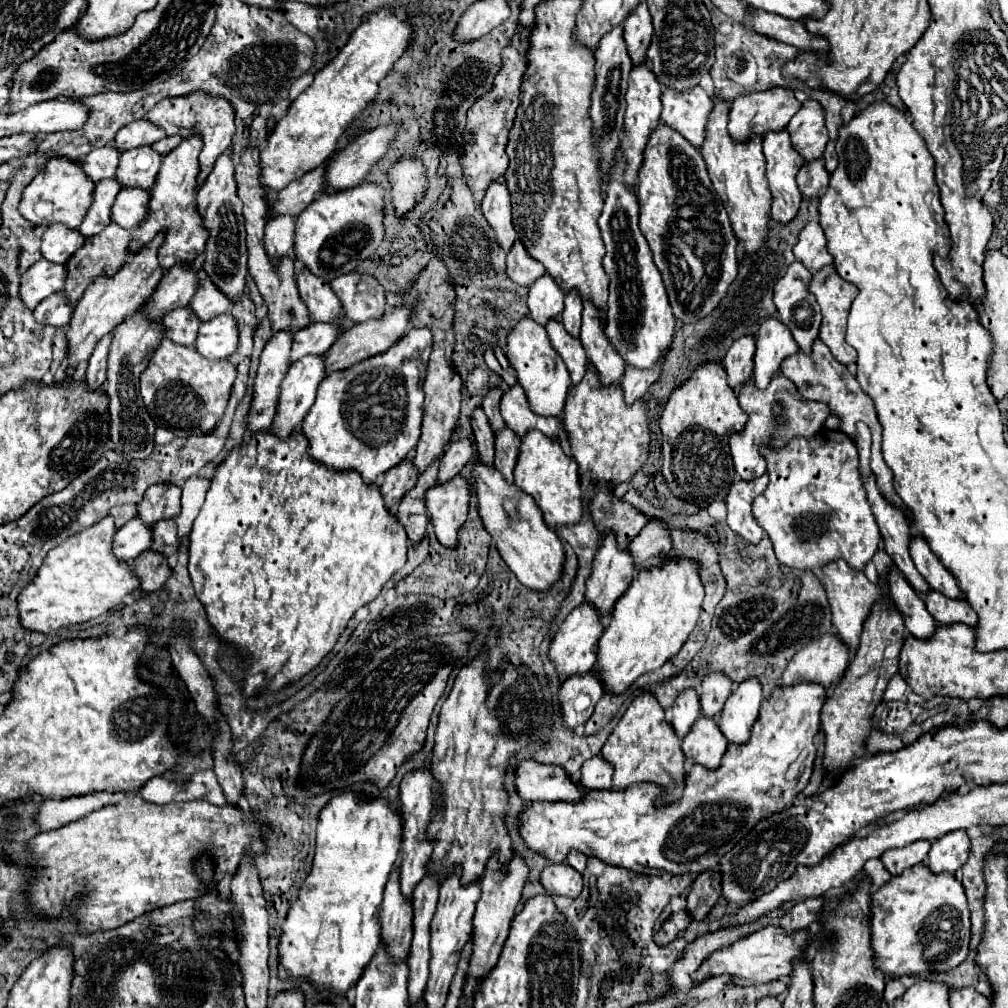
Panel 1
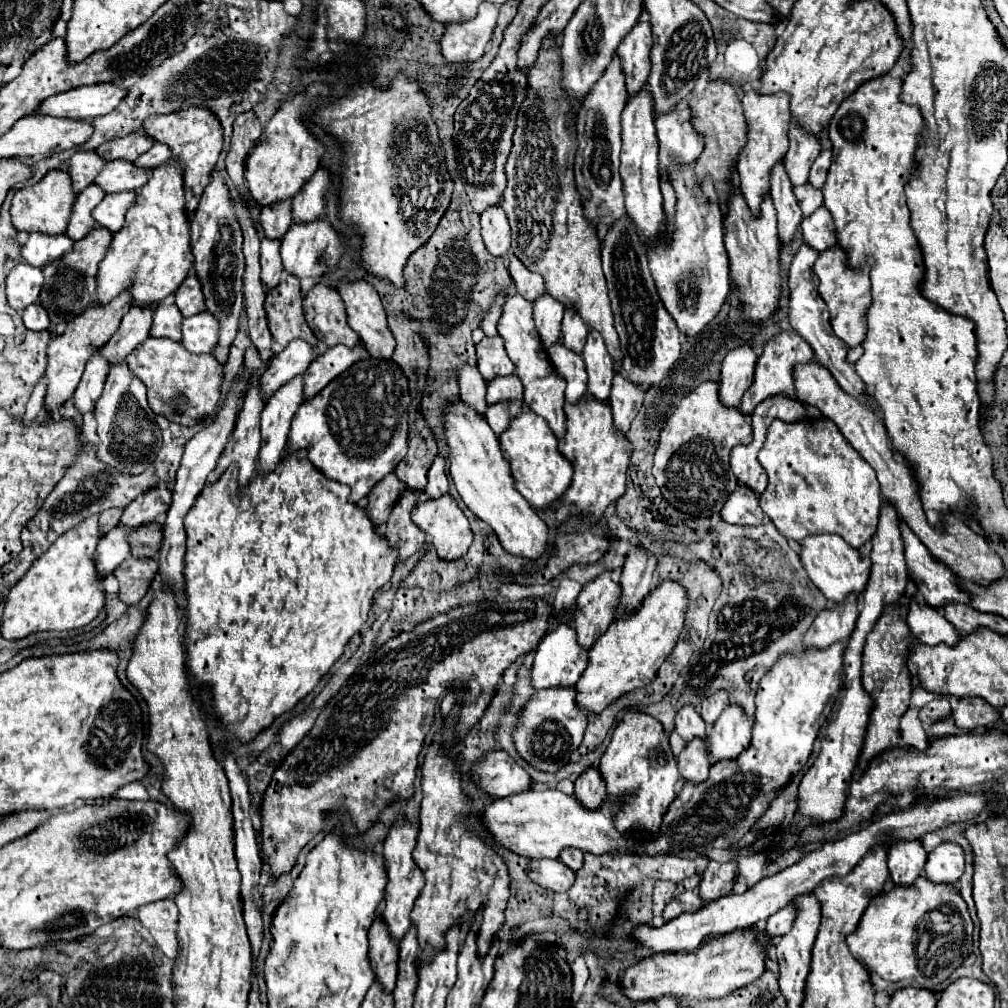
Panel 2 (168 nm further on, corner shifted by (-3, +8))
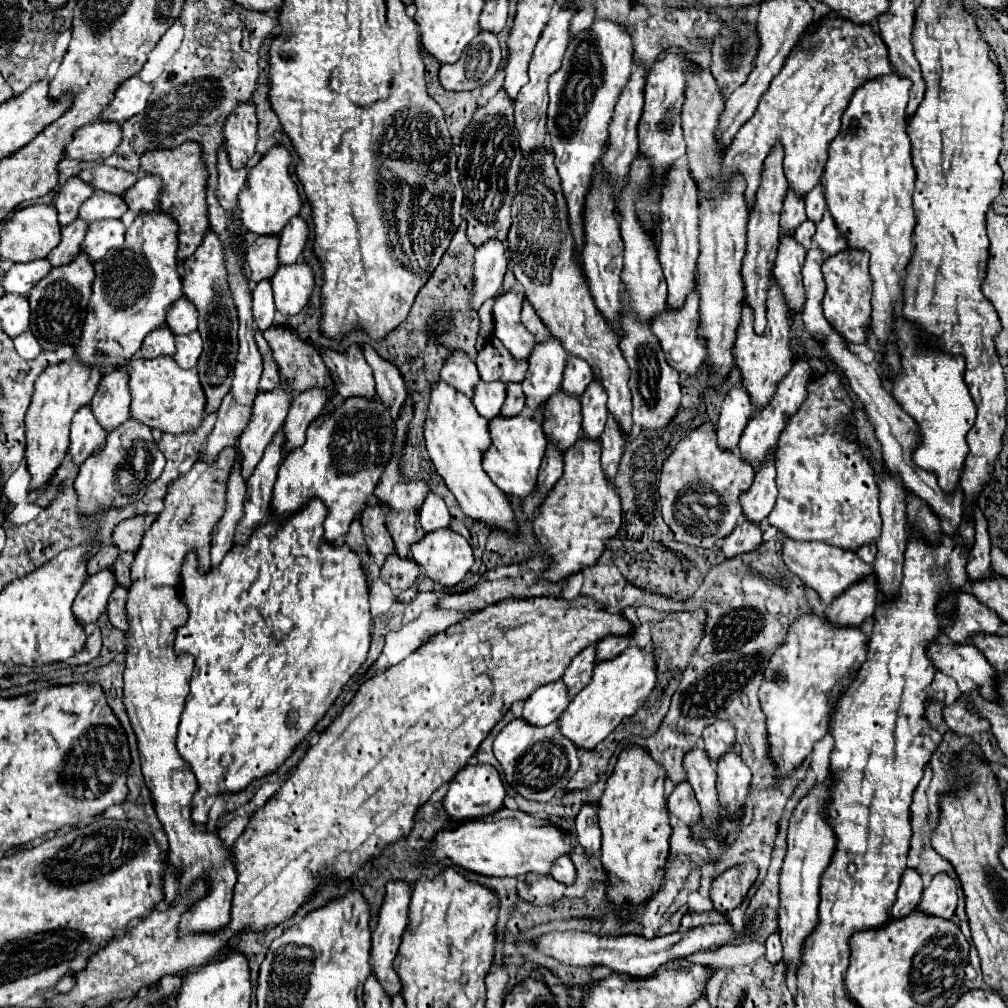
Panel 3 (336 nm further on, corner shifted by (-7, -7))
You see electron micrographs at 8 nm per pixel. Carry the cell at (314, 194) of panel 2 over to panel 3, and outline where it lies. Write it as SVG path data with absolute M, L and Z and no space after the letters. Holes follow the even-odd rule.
M295 216L291 224L283 228L279 234L281 246L279 246L279 262L281 264L293 264L301 258L305 244L309 240L309 226L301 216Z

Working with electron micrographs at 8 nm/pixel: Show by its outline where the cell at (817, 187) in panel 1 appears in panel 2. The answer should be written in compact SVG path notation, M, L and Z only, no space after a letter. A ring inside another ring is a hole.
M809 183L801 185L801 187L795 187L793 193L799 199L799 207L803 211L803 217L809 217L815 209L819 209L823 205L823 193L821 193L821 189L811 187Z

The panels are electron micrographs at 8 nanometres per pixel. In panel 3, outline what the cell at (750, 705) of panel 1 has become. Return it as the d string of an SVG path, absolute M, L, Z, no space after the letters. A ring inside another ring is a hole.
M737 746L729 748L717 762L717 790L719 802L725 806L731 816L739 806L745 804L745 796L751 782L751 770L743 762Z

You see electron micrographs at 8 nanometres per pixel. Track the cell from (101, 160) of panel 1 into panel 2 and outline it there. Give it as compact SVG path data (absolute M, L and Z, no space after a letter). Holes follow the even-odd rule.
M75 151L67 161L67 173L71 177L75 193L81 193L87 185L91 185L103 165L103 159L97 157L93 151Z

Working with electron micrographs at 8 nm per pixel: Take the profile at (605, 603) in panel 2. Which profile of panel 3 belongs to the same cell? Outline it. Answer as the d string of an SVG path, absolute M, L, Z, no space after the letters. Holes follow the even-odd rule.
M597 644L587 646L573 658L569 668L565 670L563 682L571 686L571 696L575 696L581 688L585 688L587 682L591 680L591 674L595 668L595 654L597 654Z

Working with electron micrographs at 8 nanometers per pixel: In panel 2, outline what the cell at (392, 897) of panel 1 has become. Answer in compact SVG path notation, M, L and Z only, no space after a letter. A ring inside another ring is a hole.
M377 917L369 929L369 955L375 979L383 985L383 989L387 989L387 993L391 993L397 979L399 945L391 941L387 925L381 917Z

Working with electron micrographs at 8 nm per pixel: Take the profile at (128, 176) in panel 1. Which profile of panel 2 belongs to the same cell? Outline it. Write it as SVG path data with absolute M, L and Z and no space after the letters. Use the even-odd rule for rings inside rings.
M111 161L103 167L103 171L95 177L95 185L99 185L107 195L121 191L135 191L147 183L149 171L135 167L127 161Z

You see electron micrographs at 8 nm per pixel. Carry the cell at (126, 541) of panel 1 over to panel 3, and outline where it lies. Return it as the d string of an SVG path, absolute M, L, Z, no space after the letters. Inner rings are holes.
M103 568L85 580L73 604L75 616L79 616L81 624L91 624L105 612L107 600L115 586L117 586L117 580L115 580L113 568Z

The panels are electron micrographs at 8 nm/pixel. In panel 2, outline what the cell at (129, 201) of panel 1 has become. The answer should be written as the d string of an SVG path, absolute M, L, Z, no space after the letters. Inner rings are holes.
M133 191L105 195L105 199L93 209L93 219L97 221L99 227L109 229L111 233L117 233L123 227L125 213L133 203L135 203Z

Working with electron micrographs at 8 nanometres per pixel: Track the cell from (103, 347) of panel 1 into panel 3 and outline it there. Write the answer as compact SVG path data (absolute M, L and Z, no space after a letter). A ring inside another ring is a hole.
M89 404L83 406L73 416L69 456L73 458L73 462L83 464L83 460L103 444L103 440L105 440L105 430L95 420L95 414L91 412Z

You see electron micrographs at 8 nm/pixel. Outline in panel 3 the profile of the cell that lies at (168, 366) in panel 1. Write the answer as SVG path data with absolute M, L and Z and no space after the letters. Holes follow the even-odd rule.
M157 356L151 360L131 360L131 416L151 428L159 428L169 434L193 432L205 420L205 390L199 380L199 370L183 370L171 356Z

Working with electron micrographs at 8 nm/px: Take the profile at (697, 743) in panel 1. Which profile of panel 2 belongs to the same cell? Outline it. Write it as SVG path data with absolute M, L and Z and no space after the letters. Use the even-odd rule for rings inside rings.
M699 739L687 743L685 749L681 751L681 755L677 757L679 777L689 783L695 783L695 785L707 779L709 767L711 767L711 753L709 753L707 745Z

